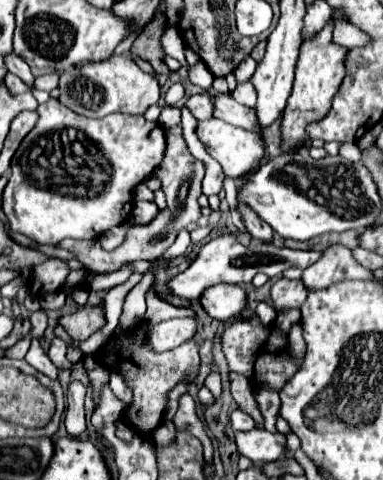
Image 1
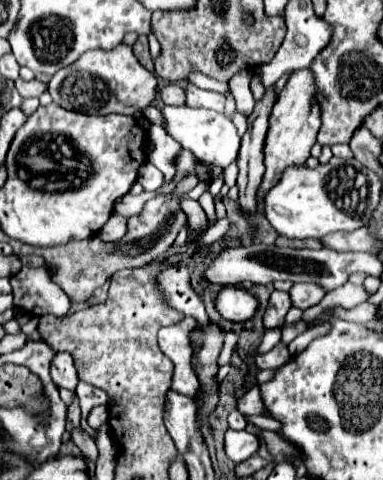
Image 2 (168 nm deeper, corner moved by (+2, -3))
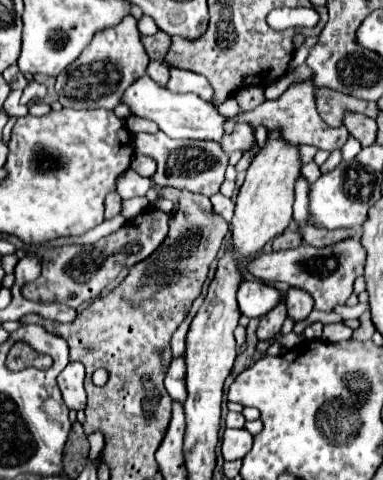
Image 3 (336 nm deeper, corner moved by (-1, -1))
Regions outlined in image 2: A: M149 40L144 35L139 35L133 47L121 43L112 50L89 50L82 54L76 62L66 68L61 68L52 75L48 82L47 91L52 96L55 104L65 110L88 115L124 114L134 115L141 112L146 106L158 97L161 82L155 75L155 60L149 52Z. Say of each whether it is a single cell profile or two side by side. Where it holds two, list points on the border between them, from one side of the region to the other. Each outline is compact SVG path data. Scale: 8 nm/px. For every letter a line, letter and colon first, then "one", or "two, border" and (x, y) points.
A: two, border (133, 47), (132, 53), (135, 58), (149, 71), (154, 73)

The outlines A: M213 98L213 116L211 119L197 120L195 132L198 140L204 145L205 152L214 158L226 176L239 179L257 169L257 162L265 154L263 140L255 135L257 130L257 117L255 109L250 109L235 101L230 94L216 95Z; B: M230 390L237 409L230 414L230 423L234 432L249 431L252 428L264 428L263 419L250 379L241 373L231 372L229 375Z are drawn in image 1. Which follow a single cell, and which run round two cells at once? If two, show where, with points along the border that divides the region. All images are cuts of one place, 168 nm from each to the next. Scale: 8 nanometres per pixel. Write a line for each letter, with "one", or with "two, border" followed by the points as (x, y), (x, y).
A: two, border (213, 116), (234, 124), (254, 132)
B: two, border (237, 408), (243, 410), (252, 419), (256, 427)

